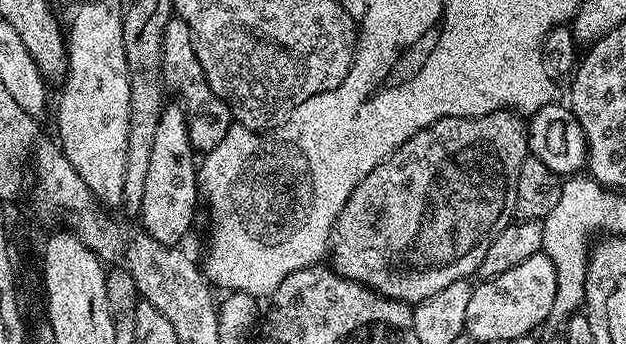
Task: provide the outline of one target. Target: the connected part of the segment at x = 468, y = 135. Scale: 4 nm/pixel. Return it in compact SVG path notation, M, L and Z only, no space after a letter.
M493 111L490 115L479 115L476 119L460 119L459 117L443 117L429 127L411 136L411 138L390 155L384 163L378 165L355 187L347 205L339 213L337 223L333 226L331 236L331 266L337 274L356 283L362 283L373 291L378 291L384 299L393 299L397 303L416 305L427 297L435 297L439 289L447 289L451 281L469 279L477 275L479 265L486 255L491 241L507 229L507 225L514 222L515 189L519 181L519 169L523 169L523 161L530 158L529 128L526 120L516 111Z

